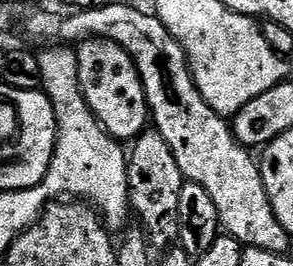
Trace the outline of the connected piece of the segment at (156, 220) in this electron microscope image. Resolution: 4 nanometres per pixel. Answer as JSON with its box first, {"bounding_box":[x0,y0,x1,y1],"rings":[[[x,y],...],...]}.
{"bounding_box":[128,130,183,249],"rings":[[[146,130],[132,141],[131,151],[128,153],[129,161],[129,203],[132,211],[141,219],[140,227],[147,233],[147,240],[154,249],[168,249],[169,243],[178,239],[178,214],[179,214],[179,194],[181,193],[181,185],[183,177],[179,170],[179,162],[175,162],[175,154],[171,150],[171,146],[167,146],[167,142],[156,130]]]}

